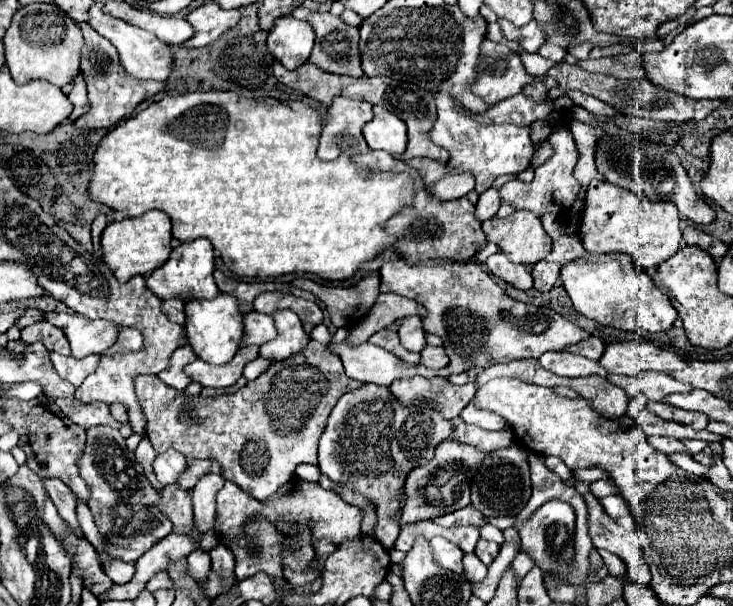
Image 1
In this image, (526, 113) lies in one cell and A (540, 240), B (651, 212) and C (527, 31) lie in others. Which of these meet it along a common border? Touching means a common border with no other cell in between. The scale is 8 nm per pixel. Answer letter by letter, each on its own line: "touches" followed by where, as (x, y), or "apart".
A: apart
B: apart
C: apart

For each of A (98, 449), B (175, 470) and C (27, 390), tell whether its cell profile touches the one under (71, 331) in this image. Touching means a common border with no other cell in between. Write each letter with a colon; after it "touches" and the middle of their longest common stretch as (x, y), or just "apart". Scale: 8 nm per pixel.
A: apart
B: apart
C: apart

